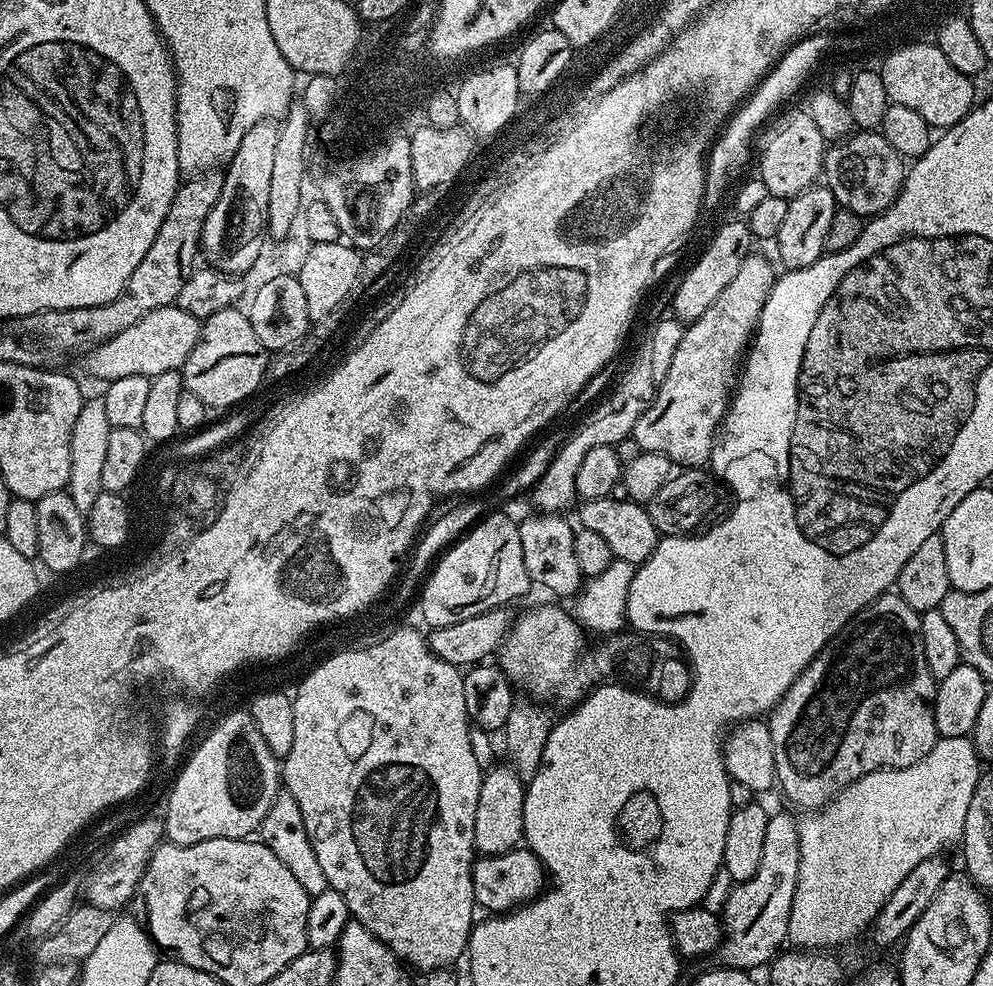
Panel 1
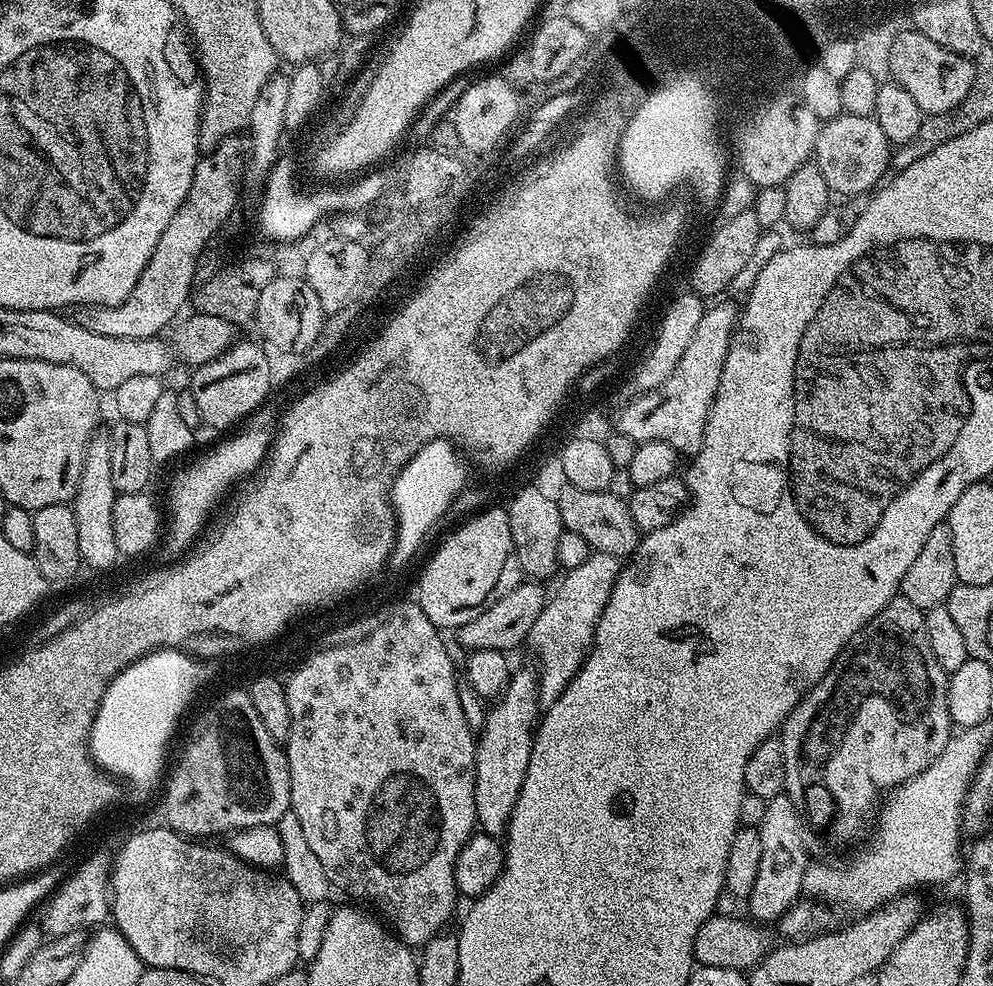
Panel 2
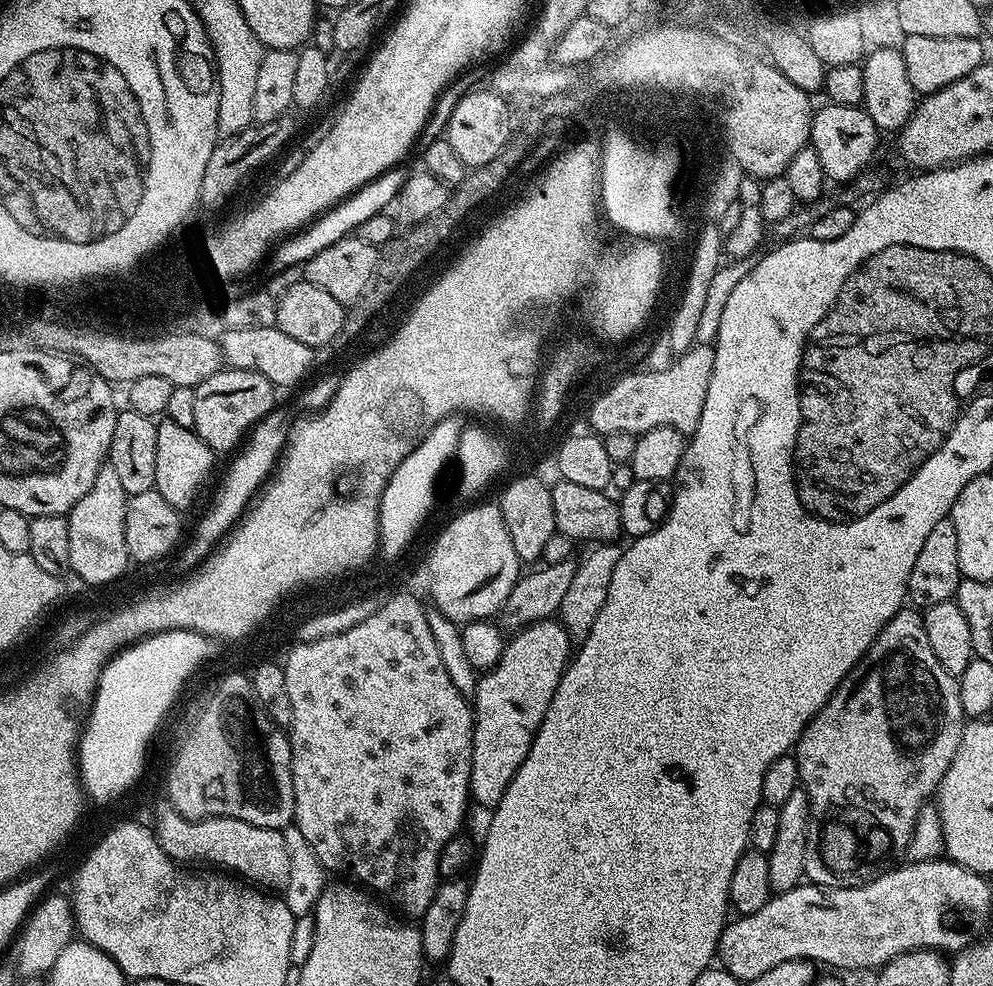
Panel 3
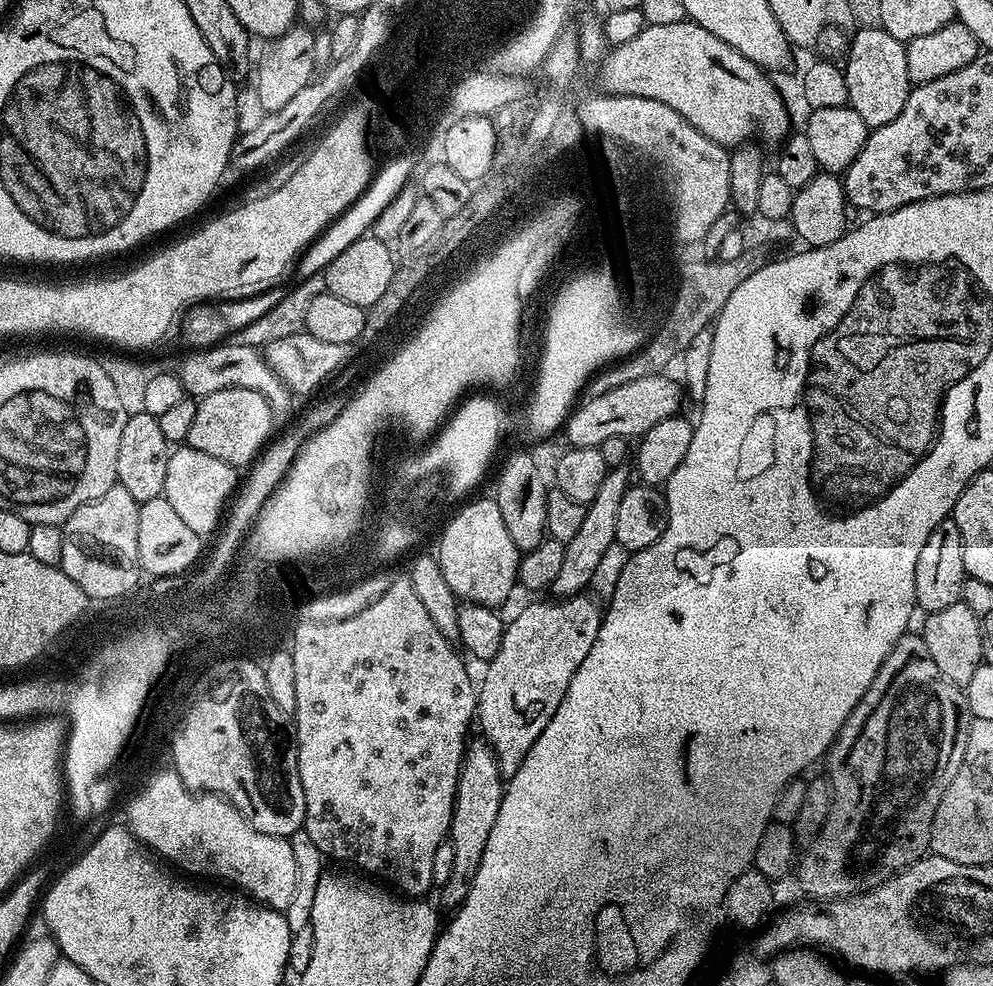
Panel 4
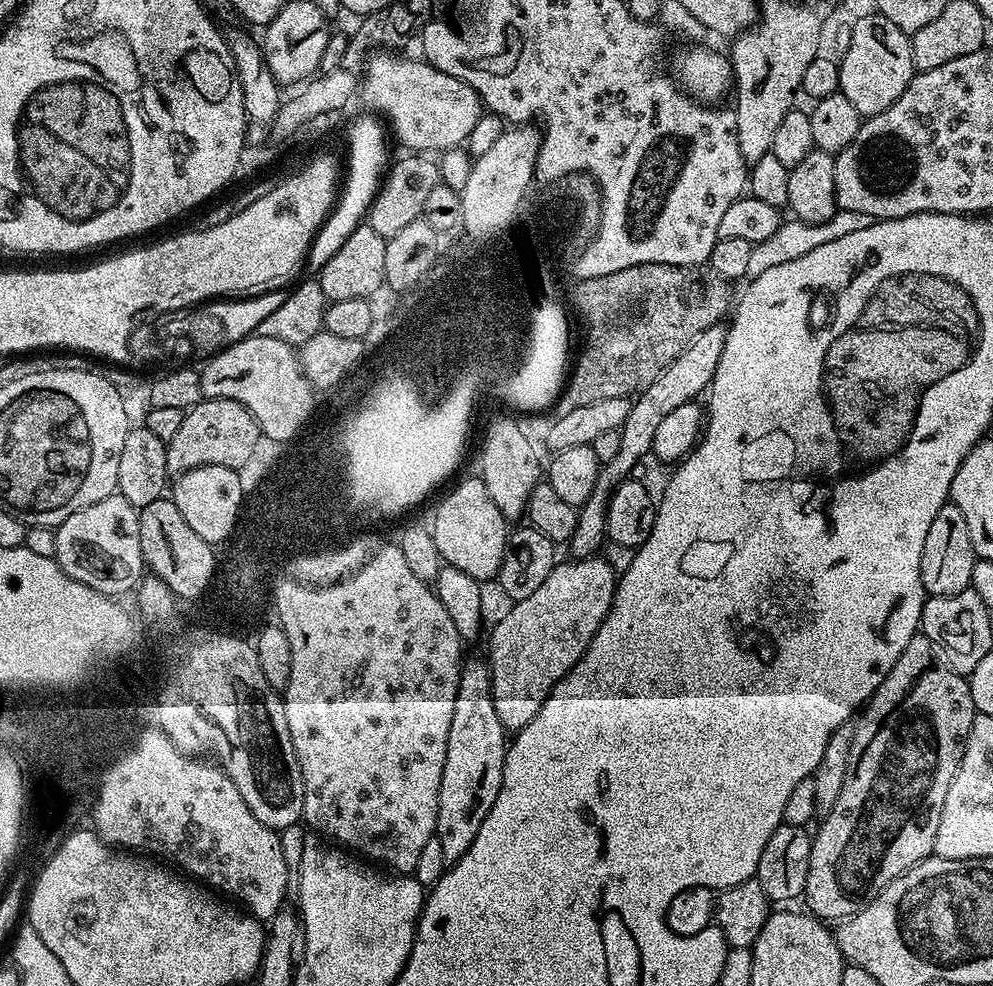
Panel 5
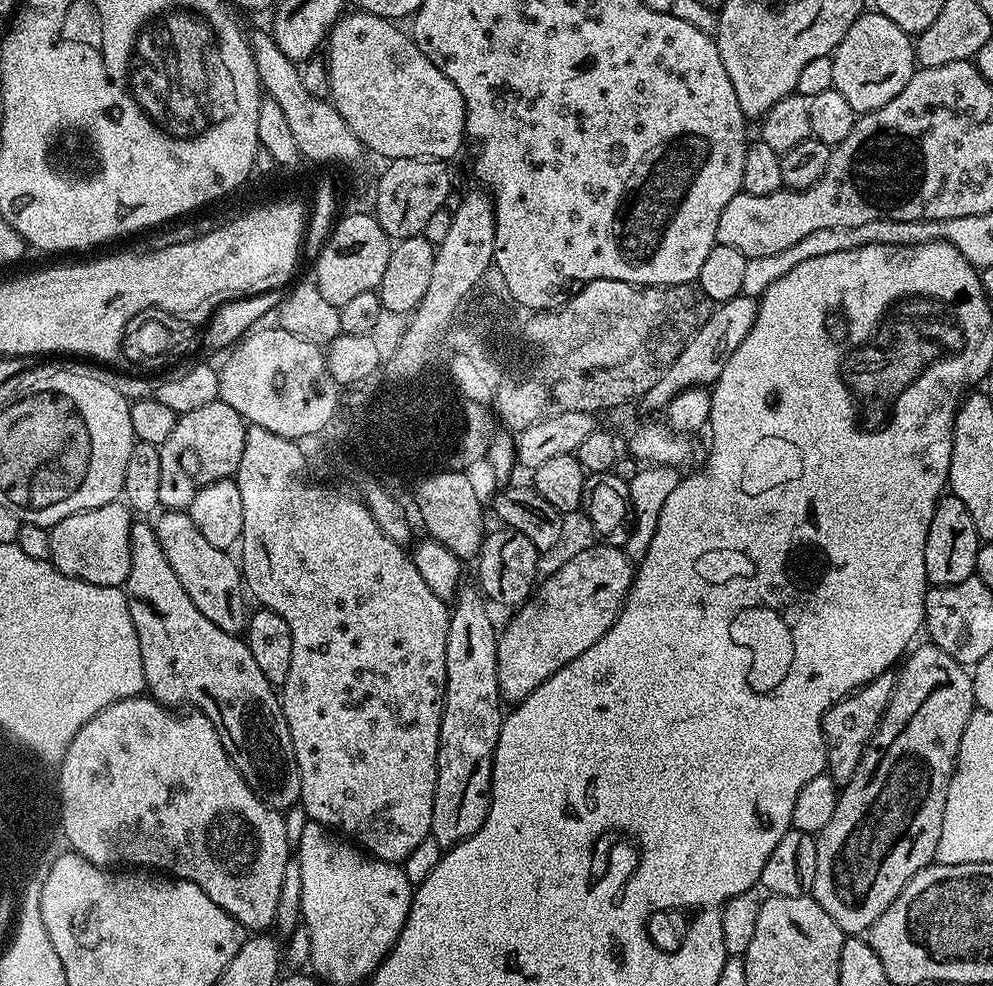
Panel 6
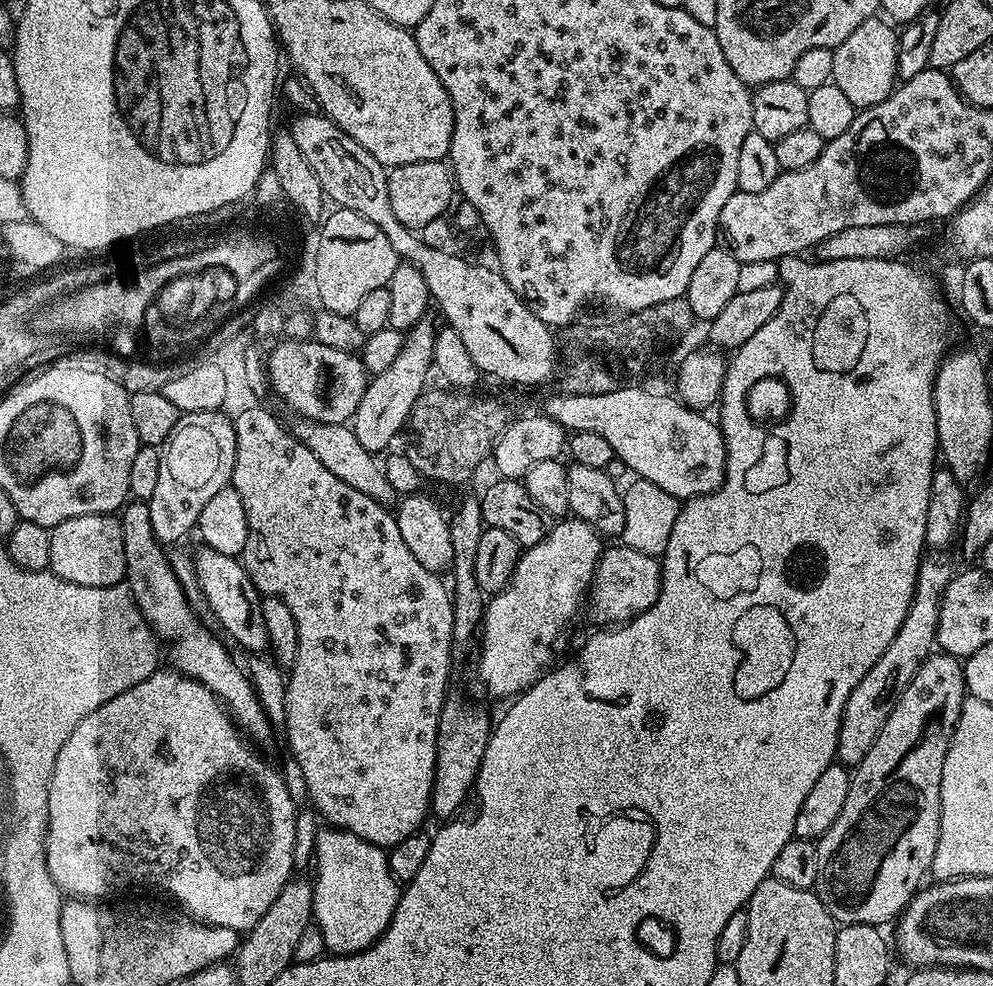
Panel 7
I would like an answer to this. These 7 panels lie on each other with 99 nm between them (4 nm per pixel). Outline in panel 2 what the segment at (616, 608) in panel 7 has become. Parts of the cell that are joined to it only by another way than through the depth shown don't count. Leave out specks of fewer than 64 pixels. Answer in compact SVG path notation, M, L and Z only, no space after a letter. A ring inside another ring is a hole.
M517 667L513 671L506 690L488 708L484 728L476 742L476 785L474 806L479 831L488 836L503 837L514 814L526 770L530 766L530 754L534 733L538 727L538 676L528 668Z

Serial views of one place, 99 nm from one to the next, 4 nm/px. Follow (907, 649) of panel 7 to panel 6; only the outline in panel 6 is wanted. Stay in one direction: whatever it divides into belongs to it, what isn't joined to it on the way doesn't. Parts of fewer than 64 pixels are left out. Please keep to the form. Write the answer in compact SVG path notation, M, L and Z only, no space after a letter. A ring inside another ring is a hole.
M892 670L878 674L878 678L866 682L855 692L848 693L824 711L822 730L828 759L826 772L837 786L846 785L850 782L850 778L854 778L854 770L858 770L862 754L870 738L876 733L876 727L880 725L886 706L894 694L896 677L897 673Z

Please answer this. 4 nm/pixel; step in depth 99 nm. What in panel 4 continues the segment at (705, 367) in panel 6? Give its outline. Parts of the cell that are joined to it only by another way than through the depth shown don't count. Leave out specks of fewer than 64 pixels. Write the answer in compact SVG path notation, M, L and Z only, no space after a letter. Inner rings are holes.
M609 467L606 478L602 478L602 486L598 486L598 494L583 509L580 518L580 529L574 538L570 538L564 544L564 557L560 575L554 580L554 587L563 597L573 596L581 591L584 583L595 575L598 562L602 554L612 545L616 539L614 534L614 521L618 518L618 502L622 502L622 494L630 486L627 467Z

